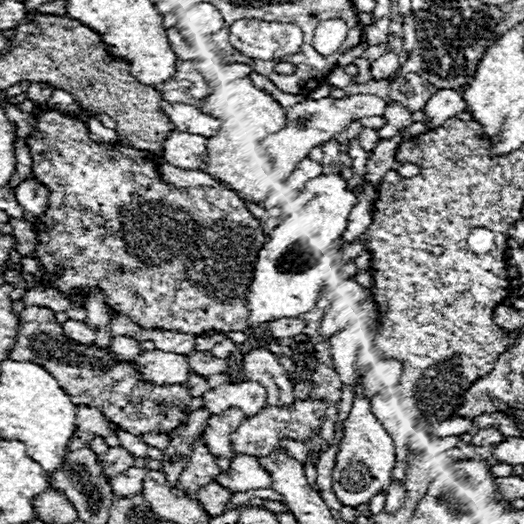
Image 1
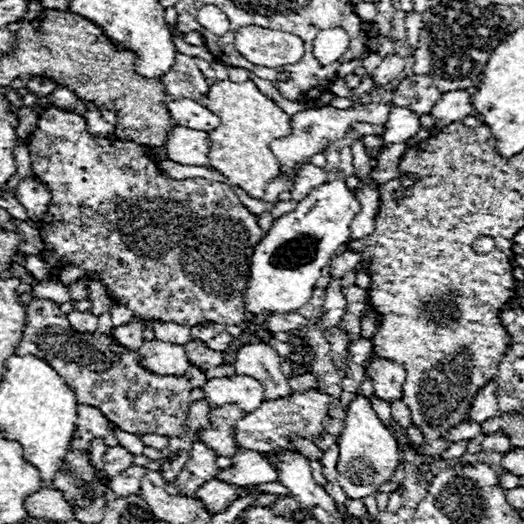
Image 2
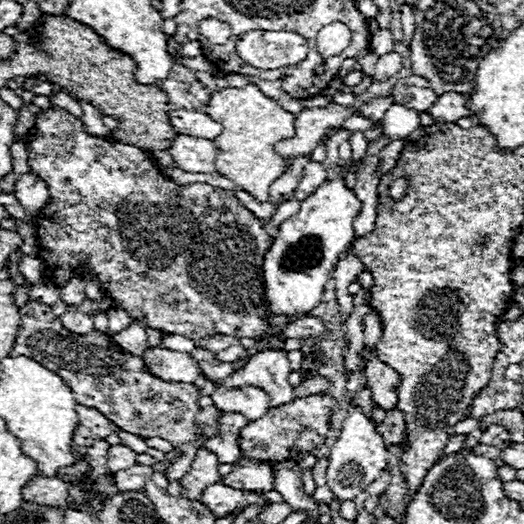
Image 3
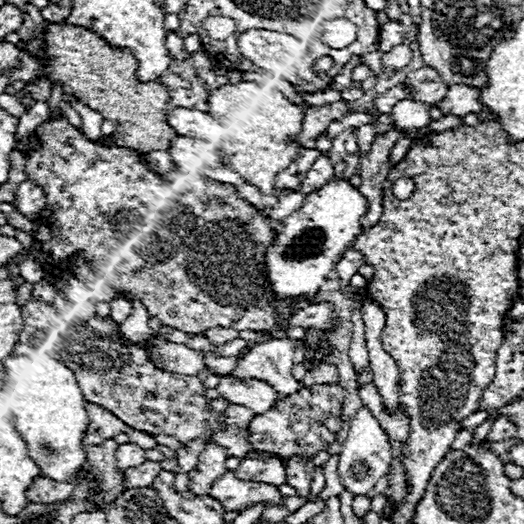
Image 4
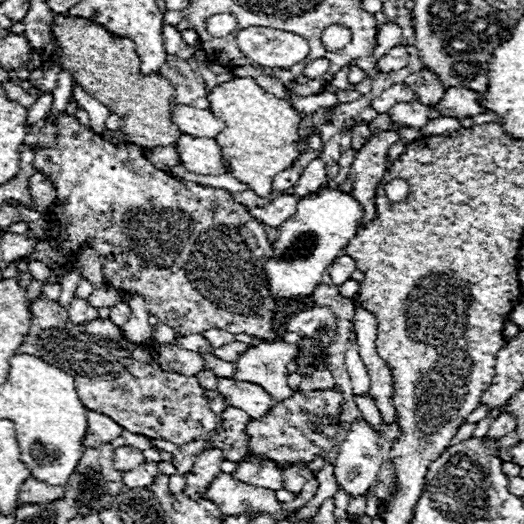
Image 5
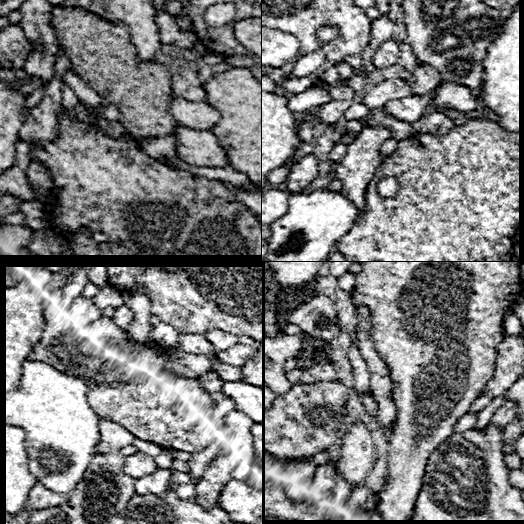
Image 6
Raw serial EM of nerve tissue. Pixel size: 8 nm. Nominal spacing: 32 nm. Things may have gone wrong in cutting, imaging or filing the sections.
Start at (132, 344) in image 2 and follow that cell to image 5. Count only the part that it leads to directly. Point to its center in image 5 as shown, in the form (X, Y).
(137, 330)

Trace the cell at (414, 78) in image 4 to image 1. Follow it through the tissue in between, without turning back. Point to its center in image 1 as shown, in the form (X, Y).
(413, 91)

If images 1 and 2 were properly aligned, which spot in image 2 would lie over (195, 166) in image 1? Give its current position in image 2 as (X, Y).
(192, 160)

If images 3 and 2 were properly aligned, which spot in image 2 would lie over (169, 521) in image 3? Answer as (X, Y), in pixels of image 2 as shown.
(167, 520)

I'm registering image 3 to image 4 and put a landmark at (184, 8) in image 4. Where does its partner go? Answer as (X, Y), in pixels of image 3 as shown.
(183, 13)

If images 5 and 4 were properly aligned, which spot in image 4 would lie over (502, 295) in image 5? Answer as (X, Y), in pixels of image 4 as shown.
(503, 292)

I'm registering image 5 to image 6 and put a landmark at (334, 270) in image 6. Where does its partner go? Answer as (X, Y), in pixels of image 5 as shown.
(335, 277)

